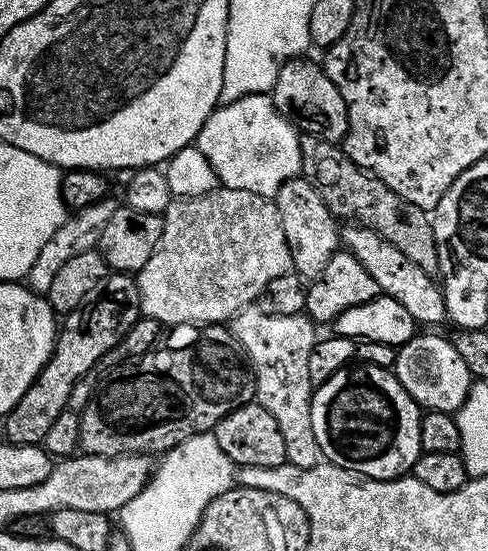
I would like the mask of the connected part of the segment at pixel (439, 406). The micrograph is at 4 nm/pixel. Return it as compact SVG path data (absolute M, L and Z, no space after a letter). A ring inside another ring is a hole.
M438 332L415 333L414 337L407 340L405 344L397 347L392 372L419 407L426 410L457 412L465 404L472 385L468 364L460 360L460 352L456 352L449 337L441 338Z

